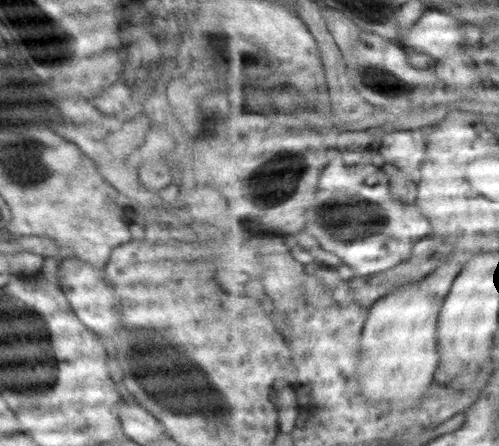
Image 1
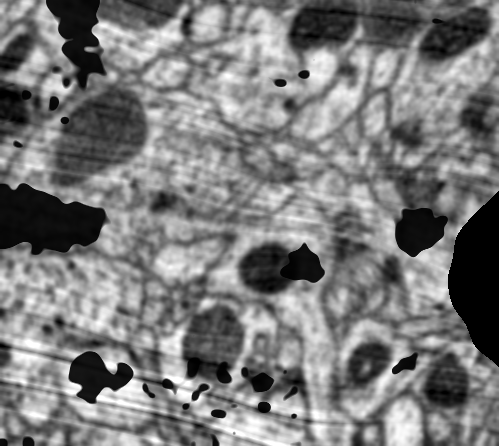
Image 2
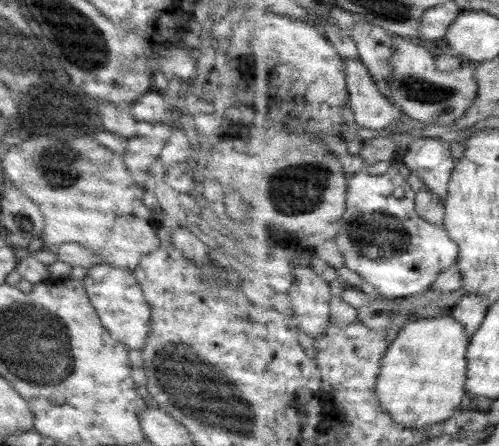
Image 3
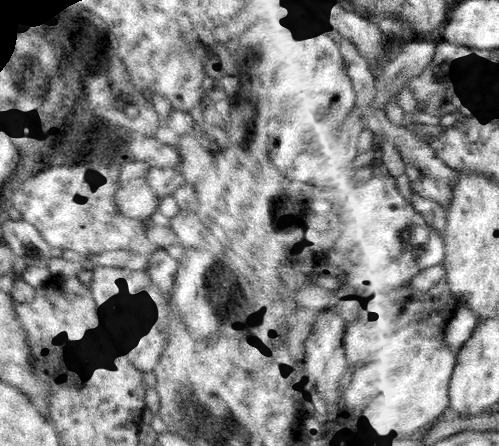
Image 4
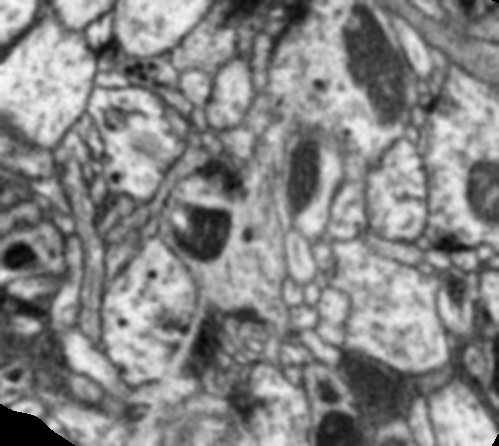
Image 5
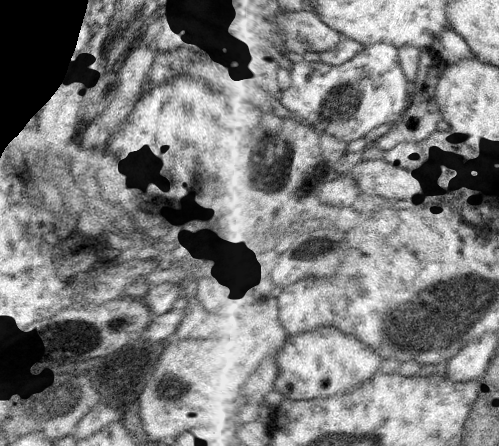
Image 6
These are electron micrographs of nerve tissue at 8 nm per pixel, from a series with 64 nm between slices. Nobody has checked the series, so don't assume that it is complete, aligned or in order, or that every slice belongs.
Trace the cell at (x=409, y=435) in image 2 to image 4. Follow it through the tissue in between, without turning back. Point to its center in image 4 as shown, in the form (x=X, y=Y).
(x=489, y=23)

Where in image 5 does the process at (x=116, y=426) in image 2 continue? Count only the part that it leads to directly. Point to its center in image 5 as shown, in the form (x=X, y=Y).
(x=158, y=0)

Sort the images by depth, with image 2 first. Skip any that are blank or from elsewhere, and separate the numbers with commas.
2, 1, 3, 6, 5, 4

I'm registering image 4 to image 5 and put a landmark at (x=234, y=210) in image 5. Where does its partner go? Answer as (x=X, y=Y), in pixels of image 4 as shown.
(x=277, y=237)

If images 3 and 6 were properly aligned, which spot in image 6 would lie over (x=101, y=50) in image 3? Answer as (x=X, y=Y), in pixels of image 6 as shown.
(x=75, y=327)

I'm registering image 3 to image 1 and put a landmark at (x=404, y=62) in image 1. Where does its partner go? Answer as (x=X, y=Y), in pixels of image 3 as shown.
(x=436, y=64)

